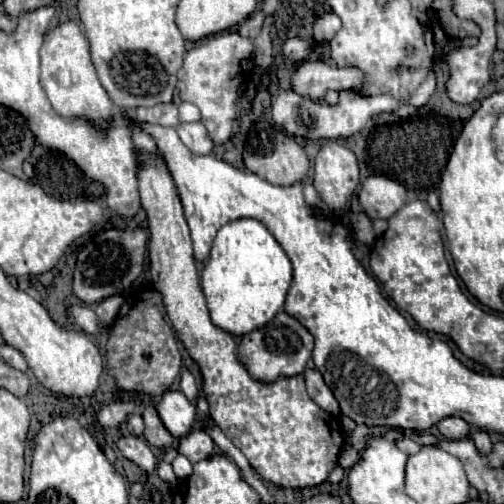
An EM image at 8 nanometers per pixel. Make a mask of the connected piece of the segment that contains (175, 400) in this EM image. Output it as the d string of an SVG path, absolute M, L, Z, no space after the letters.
M169 390L163 394L161 402L157 404L157 412L165 428L175 436L181 438L191 432L195 420L197 420L197 410L191 400L181 390Z

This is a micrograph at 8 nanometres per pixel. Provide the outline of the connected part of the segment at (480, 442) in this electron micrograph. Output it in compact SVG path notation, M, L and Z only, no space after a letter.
M477 430L477 432L475 432L471 438L473 438L473 442L475 442L475 446L477 446L479 454L489 454L489 452L491 452L493 444L491 444L491 440L489 440L487 432L483 432L483 430Z

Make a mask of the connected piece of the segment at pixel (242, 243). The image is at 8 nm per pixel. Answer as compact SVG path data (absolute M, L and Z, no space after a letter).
M239 218L221 226L201 274L211 322L231 334L247 334L265 326L283 308L291 278L287 254L261 220Z

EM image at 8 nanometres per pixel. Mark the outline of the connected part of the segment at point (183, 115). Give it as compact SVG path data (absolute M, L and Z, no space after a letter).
M189 102L179 104L179 120L181 122L197 122L199 118L201 118L201 112L195 104L189 104Z

